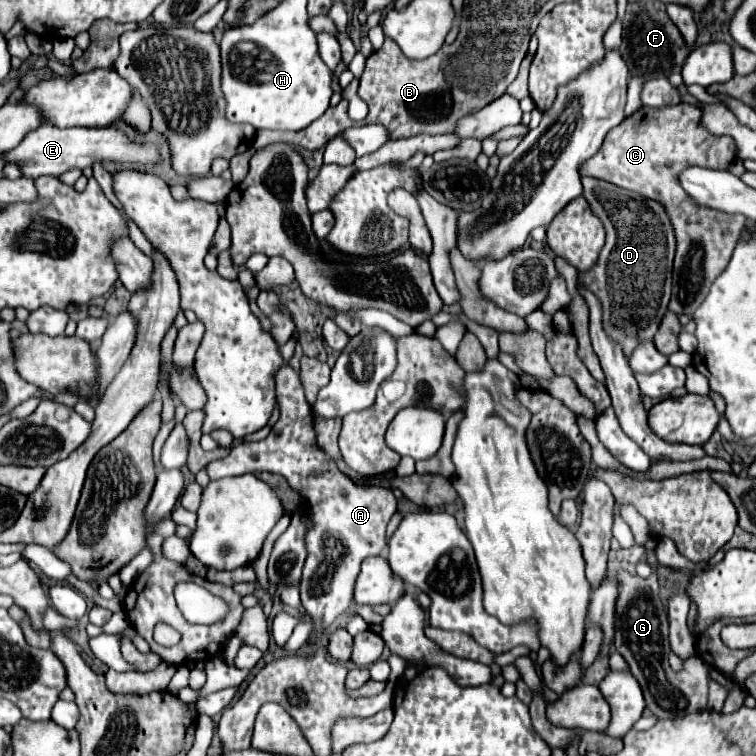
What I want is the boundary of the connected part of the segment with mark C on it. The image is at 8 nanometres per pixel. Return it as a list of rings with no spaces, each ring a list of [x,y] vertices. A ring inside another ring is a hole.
[[[687,103],[663,109],[641,107],[637,117],[627,117],[619,127],[609,131],[603,147],[579,167],[583,177],[609,181],[617,187],[655,199],[667,207],[677,237],[673,295],[669,301],[669,311],[677,315],[691,315],[691,311],[703,303],[711,283],[725,271],[747,223],[747,219],[741,215],[727,215],[695,205],[677,183],[677,173],[689,165],[725,170],[727,165],[735,161],[735,141],[727,135],[711,135],[701,125],[701,117],[701,109]]]

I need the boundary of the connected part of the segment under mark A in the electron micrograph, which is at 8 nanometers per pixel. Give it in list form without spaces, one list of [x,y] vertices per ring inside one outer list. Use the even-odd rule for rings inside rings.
[[[283,365],[275,381],[281,417],[273,425],[271,433],[263,441],[233,447],[225,459],[207,465],[207,475],[211,481],[217,481],[223,477],[269,471],[283,475],[289,485],[307,499],[307,513],[311,515],[313,527],[305,537],[309,555],[301,577],[301,605],[315,621],[311,637],[317,639],[325,627],[351,607],[353,585],[359,575],[361,561],[385,551],[385,529],[397,513],[397,499],[389,489],[355,487],[353,481],[335,467],[333,459],[317,447],[313,413],[305,399],[297,369]]]

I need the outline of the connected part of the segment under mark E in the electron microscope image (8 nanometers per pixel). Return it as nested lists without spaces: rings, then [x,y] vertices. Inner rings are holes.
[[[43,123],[39,129],[29,133],[19,147],[13,151],[5,153],[7,161],[13,163],[17,161],[25,177],[41,177],[41,175],[53,175],[61,177],[69,169],[85,169],[95,165],[95,161],[111,161],[111,163],[137,163],[137,165],[159,165],[161,163],[161,151],[153,141],[145,139],[131,139],[127,133],[115,127],[103,127],[103,129],[87,129],[87,127],[69,127],[69,129],[59,129],[55,125]]]

